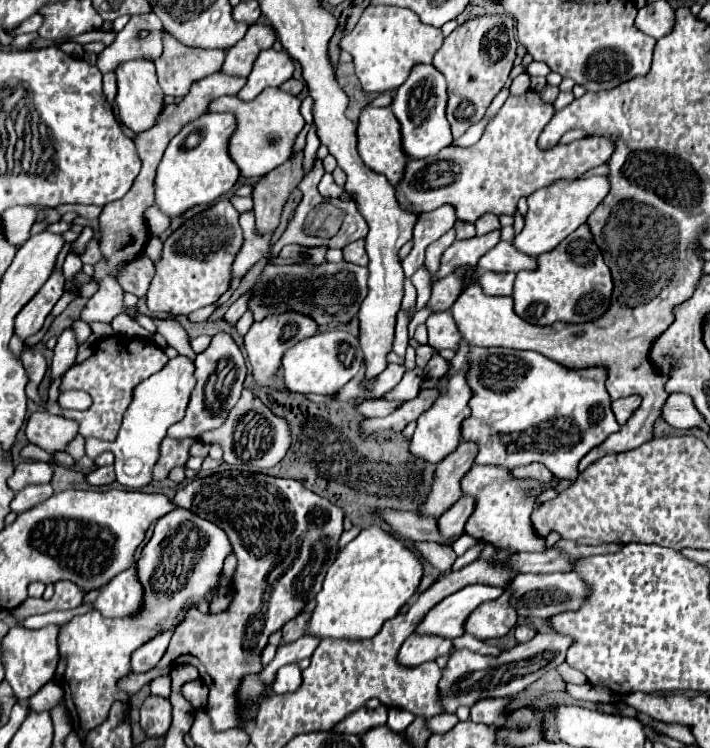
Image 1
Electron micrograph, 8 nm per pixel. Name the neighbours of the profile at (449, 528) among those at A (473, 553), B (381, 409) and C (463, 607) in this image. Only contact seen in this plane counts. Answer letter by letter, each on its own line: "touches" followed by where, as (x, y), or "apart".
A: apart
B: apart
C: apart

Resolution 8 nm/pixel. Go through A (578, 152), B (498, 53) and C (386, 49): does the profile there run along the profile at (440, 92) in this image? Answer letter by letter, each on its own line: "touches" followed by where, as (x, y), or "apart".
A: touches (430, 155)
B: touches (446, 99)
C: touches (409, 74)

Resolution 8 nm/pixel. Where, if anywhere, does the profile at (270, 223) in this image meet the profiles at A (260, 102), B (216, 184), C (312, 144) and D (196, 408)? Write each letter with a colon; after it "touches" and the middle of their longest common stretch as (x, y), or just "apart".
A: touches (271, 171)
B: apart
C: touches (303, 161)
D: apart

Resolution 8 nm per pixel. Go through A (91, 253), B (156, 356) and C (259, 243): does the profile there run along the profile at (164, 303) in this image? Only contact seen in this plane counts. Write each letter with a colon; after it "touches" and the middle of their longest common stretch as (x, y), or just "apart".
A: apart
B: apart
C: touches (241, 246)

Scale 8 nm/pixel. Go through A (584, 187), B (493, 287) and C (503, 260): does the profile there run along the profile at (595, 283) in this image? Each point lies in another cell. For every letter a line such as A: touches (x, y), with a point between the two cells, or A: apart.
A: touches (562, 240)
B: touches (513, 284)
C: touches (529, 269)

